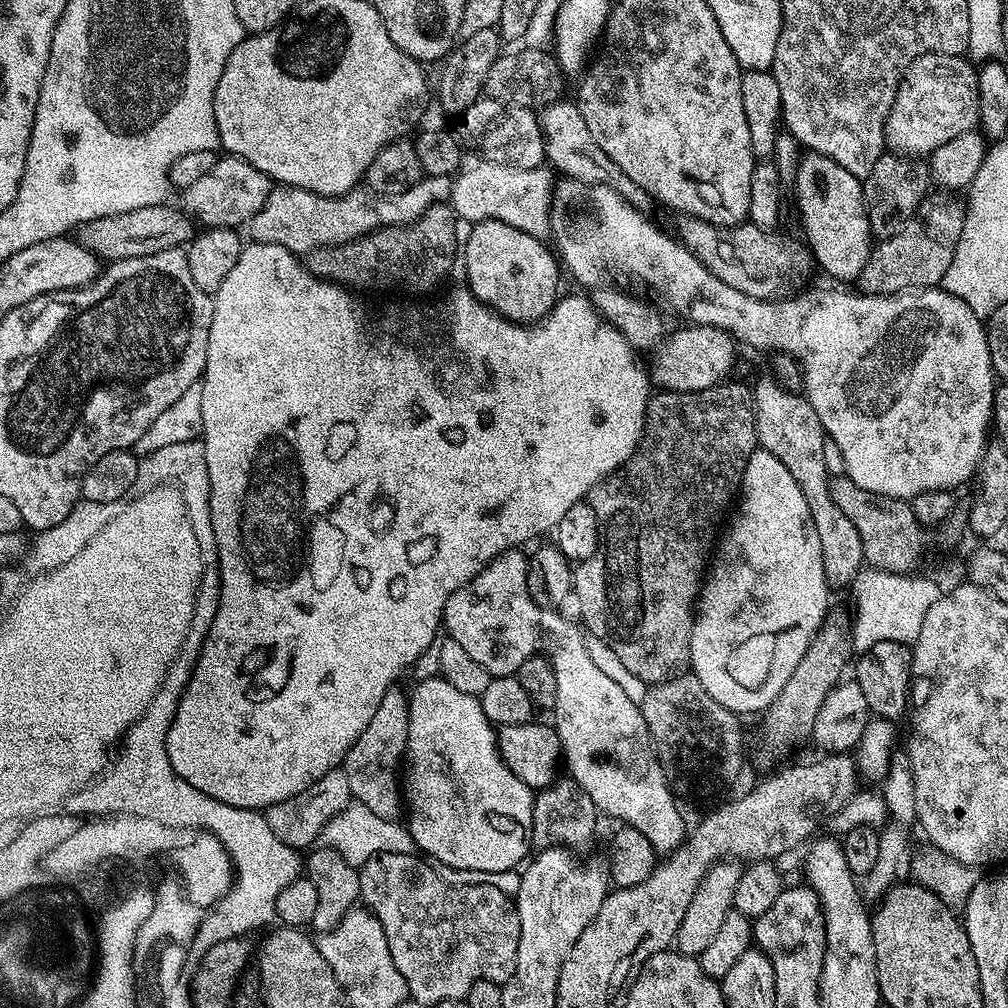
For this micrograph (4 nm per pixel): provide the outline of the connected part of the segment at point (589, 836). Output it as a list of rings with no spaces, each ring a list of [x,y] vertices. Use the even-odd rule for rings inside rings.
[[[558,778],[549,787],[539,789],[533,797],[531,847],[537,851],[565,847],[571,851],[583,852],[596,834],[598,819],[600,813],[586,790],[582,790],[574,779]]]

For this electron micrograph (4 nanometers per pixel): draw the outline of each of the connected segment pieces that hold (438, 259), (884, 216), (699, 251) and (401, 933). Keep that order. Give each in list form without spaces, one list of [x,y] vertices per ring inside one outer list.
[[[451,203],[435,204],[412,224],[379,228],[345,244],[315,248],[303,253],[302,263],[318,279],[331,280],[357,293],[368,292],[371,288],[380,292],[388,292],[391,288],[401,288],[404,292],[432,292],[451,274],[456,252],[456,219]]]
[[[885,154],[874,162],[874,170],[863,177],[864,205],[873,237],[887,238],[915,217],[918,206],[930,192],[930,173],[923,159],[899,154]]]
[[[681,215],[677,220],[680,221],[677,222],[675,231],[680,243],[694,253],[698,262],[710,270],[710,274],[726,282],[726,286],[734,286],[734,290],[750,294],[750,298],[772,300],[783,284],[806,279],[812,268],[814,272],[812,254],[799,239],[787,240],[784,236],[775,236],[775,231],[765,230],[751,222],[722,228],[693,216]]]
[[[380,852],[361,864],[358,871],[360,900],[363,907],[376,915],[378,922],[382,922],[382,930],[386,930],[386,942],[390,942],[390,958],[394,958],[398,974],[406,978],[411,999],[426,1002],[429,1006],[439,1006],[446,1002],[446,998],[465,999],[474,982],[492,980],[495,984],[503,985],[510,974],[514,974],[520,923],[513,897],[502,894],[498,886],[444,880],[427,859],[412,852]]]

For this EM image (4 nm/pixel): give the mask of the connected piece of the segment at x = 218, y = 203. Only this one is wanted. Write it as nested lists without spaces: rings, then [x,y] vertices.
[[[224,154],[204,177],[183,189],[182,208],[193,221],[201,220],[204,228],[239,229],[247,225],[254,218],[254,214],[258,214],[258,210],[262,210],[273,187],[274,182],[269,176],[262,174],[262,170],[250,166],[250,162],[242,158]]]

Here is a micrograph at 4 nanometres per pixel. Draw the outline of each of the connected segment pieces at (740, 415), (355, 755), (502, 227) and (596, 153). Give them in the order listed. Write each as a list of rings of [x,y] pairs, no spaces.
[[[725,382],[722,384],[716,384],[713,388],[707,388],[706,390],[698,390],[697,392],[665,392],[663,390],[657,391],[655,395],[648,401],[648,409],[644,415],[644,434],[640,438],[640,444],[634,450],[634,454],[628,461],[621,467],[617,468],[615,472],[612,472],[604,480],[598,481],[595,486],[592,487],[592,491],[588,493],[586,497],[587,504],[594,510],[594,514],[598,518],[598,534],[600,535],[600,541],[596,547],[596,552],[590,554],[590,558],[579,561],[574,568],[574,600],[576,598],[576,604],[580,607],[580,616],[584,619],[583,627],[587,630],[587,633],[597,640],[601,640],[606,646],[610,646],[610,650],[614,650],[614,654],[618,654],[618,662],[622,662],[622,666],[626,666],[626,670],[630,670],[630,674],[634,674],[634,678],[638,678],[642,683],[646,685],[660,684],[663,680],[669,680],[671,676],[677,675],[680,663],[685,663],[688,660],[688,647],[690,646],[690,634],[692,633],[692,617],[694,615],[694,609],[698,603],[698,597],[700,594],[700,585],[703,584],[706,575],[706,569],[710,564],[710,557],[714,552],[714,545],[718,540],[718,530],[716,527],[720,524],[720,519],[724,516],[724,511],[729,508],[733,503],[734,497],[740,491],[740,480],[744,477],[744,471],[746,470],[746,462],[750,462],[750,454],[758,446],[756,439],[756,402],[754,399],[754,392],[751,387],[748,388],[744,384],[732,384],[733,382]]]
[[[400,686],[386,690],[374,718],[370,718],[366,730],[354,746],[344,756],[342,767],[350,781],[352,799],[357,804],[366,806],[378,818],[399,821],[402,816],[402,761],[404,747],[408,741],[408,697]]]
[[[475,221],[464,251],[467,288],[487,308],[493,308],[499,316],[515,324],[535,324],[544,319],[556,305],[561,291],[560,272],[562,276],[557,253],[544,243],[541,237],[526,234],[526,230],[518,230],[518,226],[506,226],[506,222]]]
[[[561,98],[553,104],[547,104],[541,107],[538,112],[541,132],[544,135],[544,155],[547,163],[561,177],[570,180],[580,180],[584,184],[605,184],[608,188],[614,189],[615,192],[623,198],[628,204],[641,210],[647,209],[650,204],[650,197],[638,182],[626,178],[622,170],[614,162],[610,162],[610,157],[606,155],[606,150],[594,142],[594,134],[586,127],[586,121],[582,118],[582,110],[574,102],[567,104],[567,99]]]

